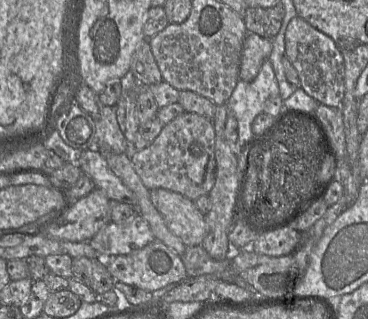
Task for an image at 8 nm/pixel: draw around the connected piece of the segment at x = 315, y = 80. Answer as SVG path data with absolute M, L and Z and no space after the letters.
M296 16L285 33L285 56L298 74L300 88L319 104L340 108L345 93L344 59L334 41Z

